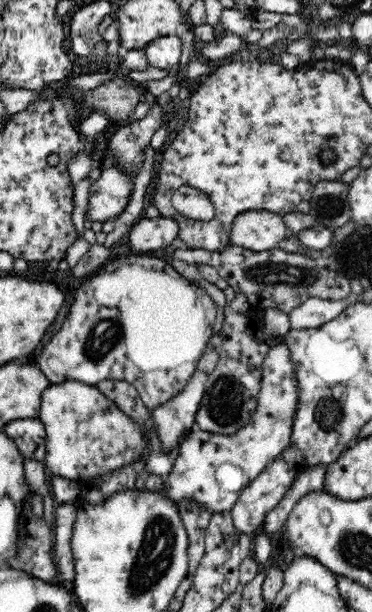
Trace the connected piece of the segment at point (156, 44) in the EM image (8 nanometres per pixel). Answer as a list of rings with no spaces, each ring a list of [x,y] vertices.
[[[178,33],[152,40],[144,49],[144,54],[149,65],[165,70],[178,66],[182,50],[183,43]]]

